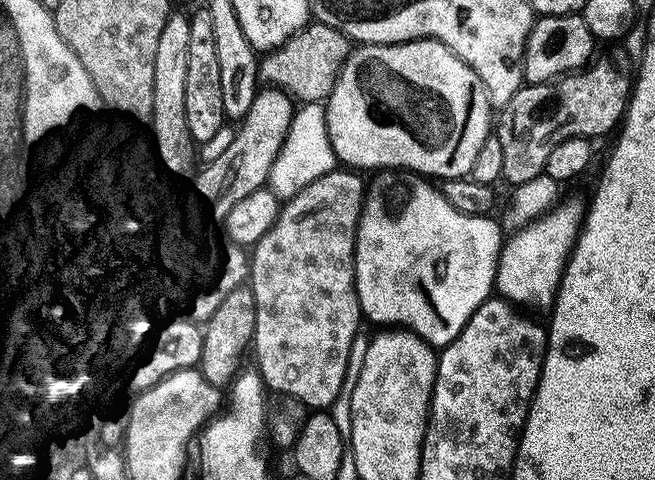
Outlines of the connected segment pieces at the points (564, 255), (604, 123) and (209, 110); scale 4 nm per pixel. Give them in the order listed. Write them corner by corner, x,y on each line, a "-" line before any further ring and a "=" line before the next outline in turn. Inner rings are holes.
568,200
557,203
551,211
539,220
533,221
527,228
513,235
500,252
500,265
496,275
496,292
510,304
521,309
545,308
556,306
556,295
560,293
560,283
564,280
564,271
568,261
584,231
586,204
580,200
=
616,56
613,60
599,60
589,64
579,74
561,76
559,80
551,80
548,84
528,84
518,94
514,94
512,101
499,113
494,136
495,139
500,139
500,168
512,186
520,188
543,176
546,162
554,146
561,140
575,136
597,138
596,136
604,136
607,132
615,133
621,127
634,95
634,68
628,65
624,56
=
207,10
194,13
187,27
190,30
190,58
186,81
186,122
193,141
203,146
214,143
224,128
226,98
222,94
222,66
218,66
214,22

